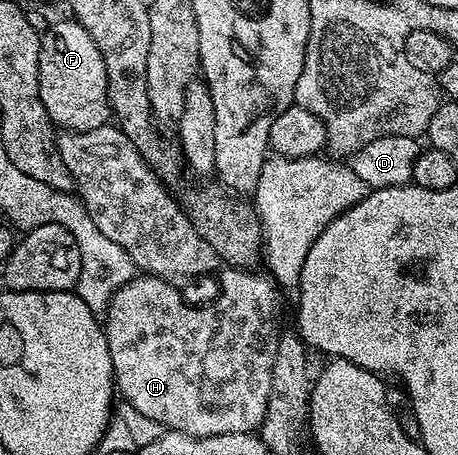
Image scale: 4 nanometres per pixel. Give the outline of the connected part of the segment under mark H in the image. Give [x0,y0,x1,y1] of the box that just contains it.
[102,267,281,436]

